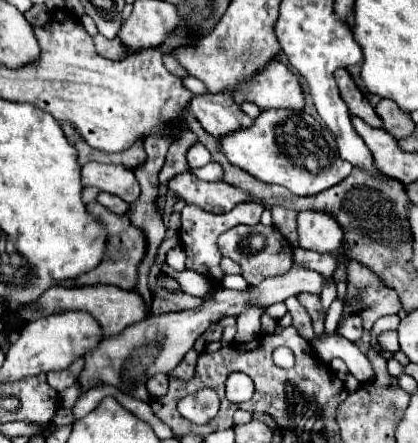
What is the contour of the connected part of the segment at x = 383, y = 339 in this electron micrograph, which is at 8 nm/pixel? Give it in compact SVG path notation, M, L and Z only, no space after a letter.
M384 331L384 333L380 333L376 337L376 341L378 341L378 347L384 349L384 351L390 351L390 353L398 351L398 335L396 335L396 331Z

